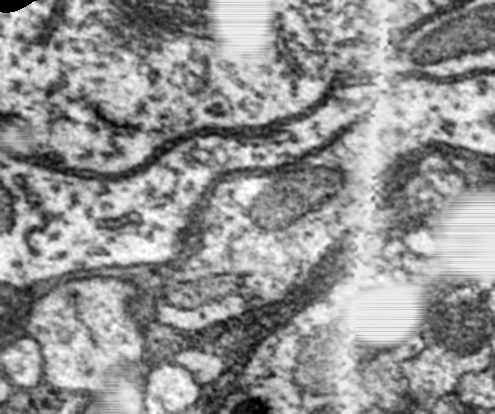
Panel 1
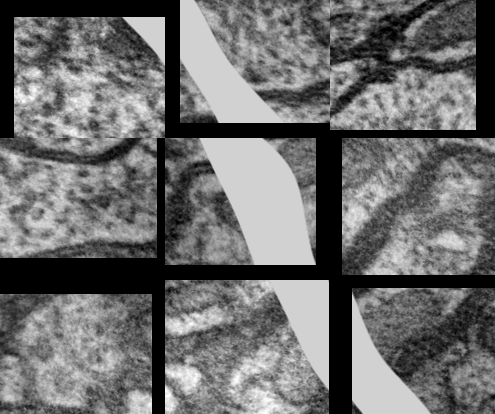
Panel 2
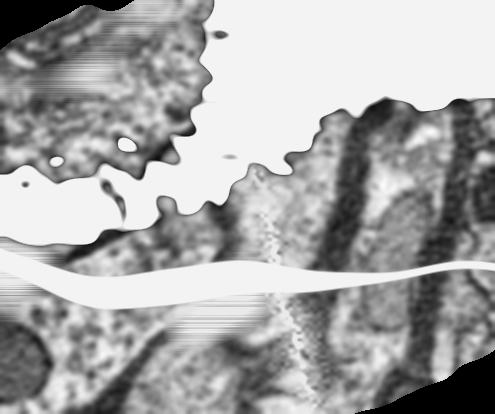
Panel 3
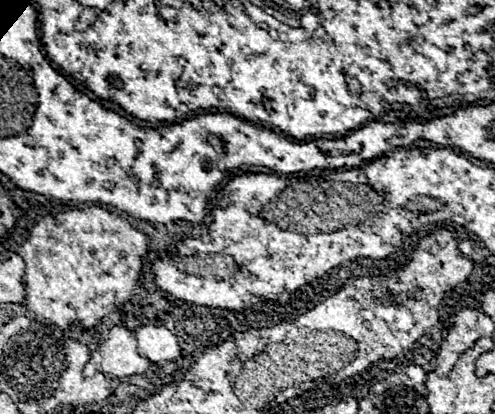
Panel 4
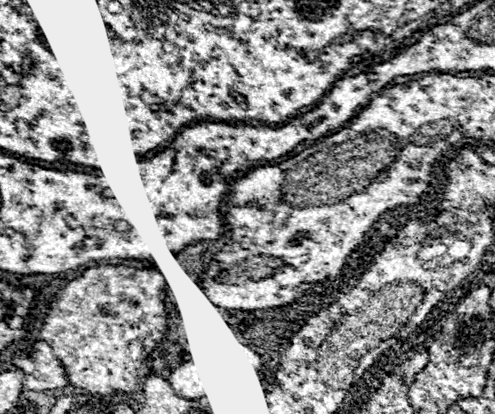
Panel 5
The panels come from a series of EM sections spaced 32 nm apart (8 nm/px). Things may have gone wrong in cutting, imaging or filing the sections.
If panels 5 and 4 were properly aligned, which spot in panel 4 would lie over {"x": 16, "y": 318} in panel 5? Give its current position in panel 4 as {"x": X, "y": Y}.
{"x": 8, "y": 227}

